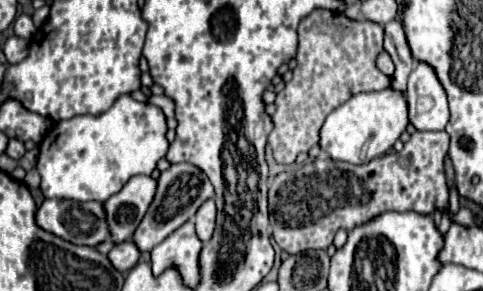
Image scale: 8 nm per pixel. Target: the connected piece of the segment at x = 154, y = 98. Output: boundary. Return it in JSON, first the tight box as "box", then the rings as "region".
{"box":[148,95,175,119],"region":[[[152,95],[148,98],[148,103],[158,106],[168,119],[175,118],[175,104],[170,98],[167,98],[165,95]]]}

